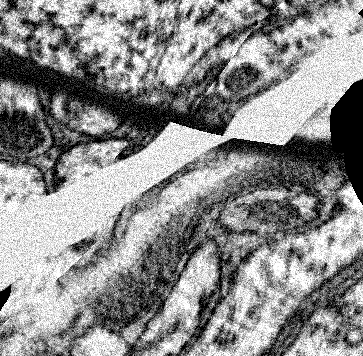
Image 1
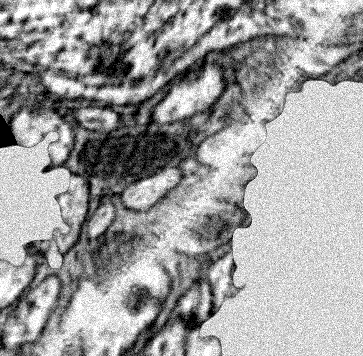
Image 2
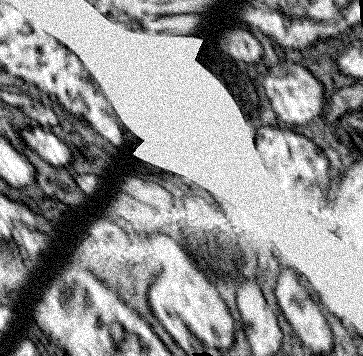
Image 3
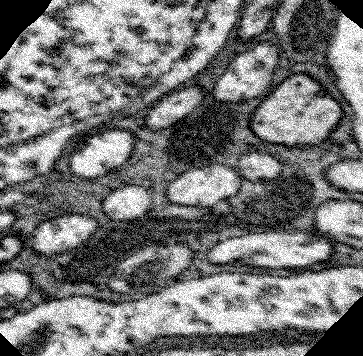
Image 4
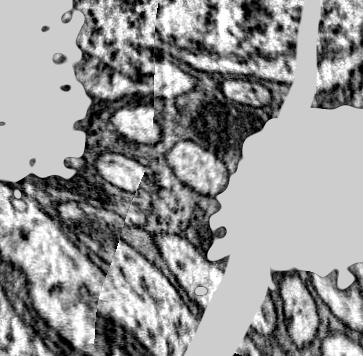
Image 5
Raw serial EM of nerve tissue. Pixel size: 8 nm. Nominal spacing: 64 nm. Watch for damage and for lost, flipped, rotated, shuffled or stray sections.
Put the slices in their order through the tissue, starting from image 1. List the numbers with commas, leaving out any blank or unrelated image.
1, 4, 5, 3, 2

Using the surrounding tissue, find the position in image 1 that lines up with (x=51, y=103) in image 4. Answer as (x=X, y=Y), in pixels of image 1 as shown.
(x=203, y=18)

